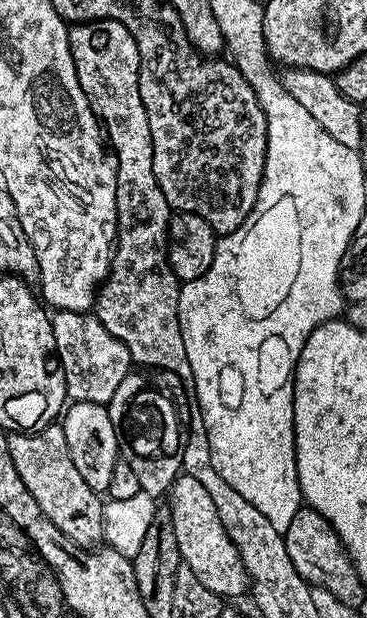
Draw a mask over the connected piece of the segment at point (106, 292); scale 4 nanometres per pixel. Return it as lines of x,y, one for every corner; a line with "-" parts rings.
110,19
108,21
83,21
74,24
69,31
69,46
71,47
71,55
75,59
75,71
79,79
79,87
83,87
83,95
87,95
87,103
91,107
93,114
97,116
98,122
103,126
104,132
107,134
108,144
111,146
112,152
117,159
117,240
113,250
113,262
109,264
109,275
97,291
95,315
103,323
103,327
107,327
107,331
111,331
111,335
115,335
115,339
119,339
125,344
129,352
129,360
134,366
144,367
146,370
163,369
166,373
171,373
174,377
178,377
183,383
192,382
191,363
187,359
187,347
183,347
183,335
179,327
179,291
181,290
181,285
178,282
177,276
171,271
167,252
171,210
167,199
163,195
163,191
159,187
159,183
155,179
151,127
149,126
149,116
143,107
143,99
139,91
139,83
143,80
143,50
137,44
134,30
126,22
116,19

